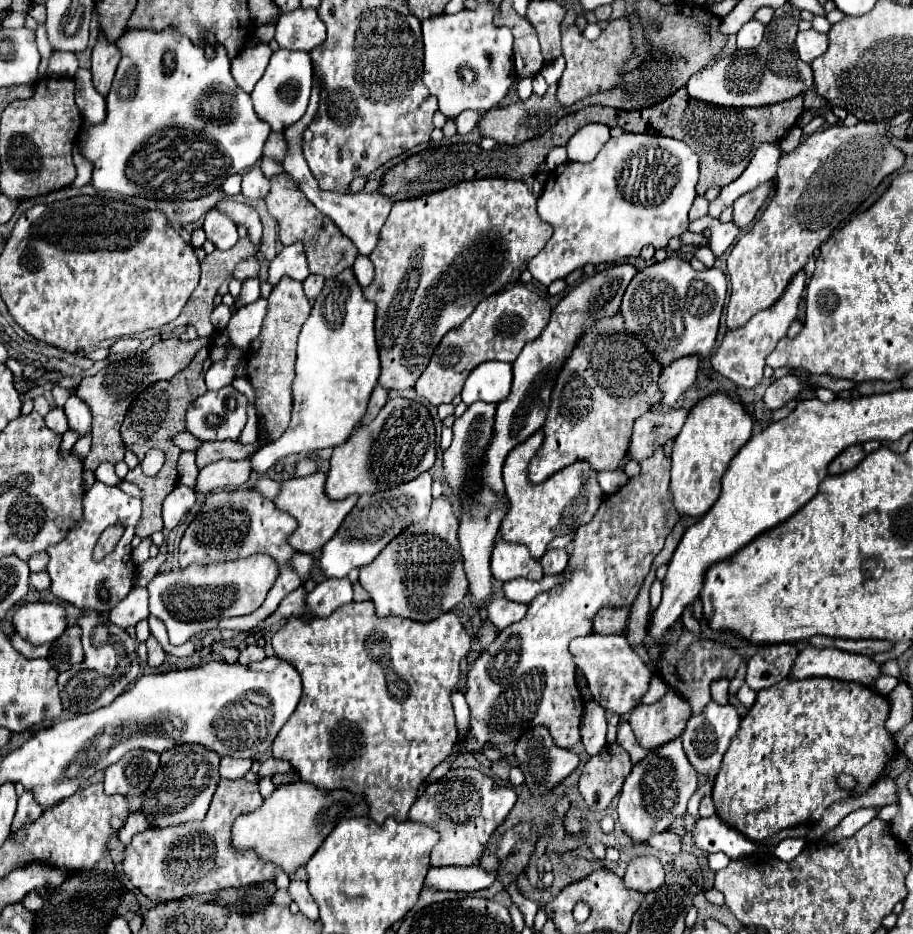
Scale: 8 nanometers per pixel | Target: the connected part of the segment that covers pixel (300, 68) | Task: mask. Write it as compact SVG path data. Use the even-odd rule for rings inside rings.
M276 50L270 58L270 66L264 76L258 80L252 102L258 118L268 122L274 132L284 132L288 126L298 122L306 112L308 98L312 88L312 60L310 54L298 50Z

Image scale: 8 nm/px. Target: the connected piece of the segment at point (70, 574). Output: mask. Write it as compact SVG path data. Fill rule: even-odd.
M94 482L94 486L82 498L80 524L74 526L74 530L70 530L70 534L66 534L64 542L58 542L58 544L50 546L50 550L46 550L50 556L46 572L50 574L50 580L52 580L52 584L50 584L52 594L78 608L90 608L90 610L98 610L98 612L108 612L122 598L126 598L126 594L132 588L132 576L136 570L134 562L130 560L130 552L132 552L130 540L134 538L134 526L140 520L140 512L142 512L140 498L126 494L116 486L108 486L104 482ZM118 522L126 524L124 536L120 538L120 542L108 556L104 556L100 562L96 562L92 558L96 540L110 524L118 524Z

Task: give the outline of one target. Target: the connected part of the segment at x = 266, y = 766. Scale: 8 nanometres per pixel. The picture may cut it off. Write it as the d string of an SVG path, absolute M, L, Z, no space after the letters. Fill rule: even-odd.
M270 756L266 762L262 762L262 764L260 764L258 776L274 776L274 774L278 774L278 772L288 772L288 770L282 770L282 768L288 768L288 770L292 770L292 768L290 768L286 762L280 762L278 758Z

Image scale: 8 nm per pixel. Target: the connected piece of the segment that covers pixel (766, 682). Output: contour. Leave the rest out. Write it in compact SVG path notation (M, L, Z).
M774 644L760 648L748 660L746 684L758 692L784 680L796 660L796 654L798 650L794 644Z

